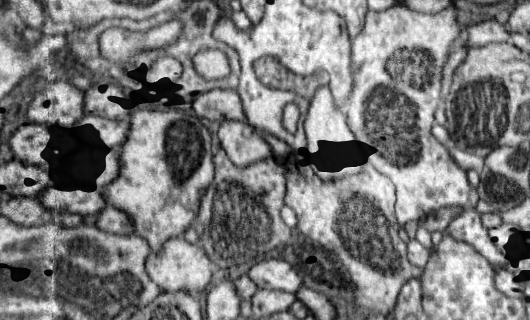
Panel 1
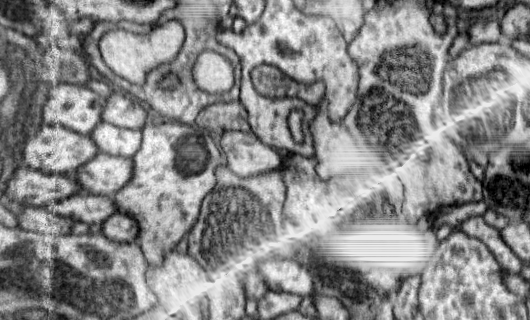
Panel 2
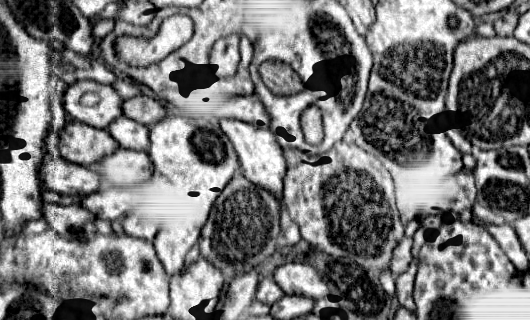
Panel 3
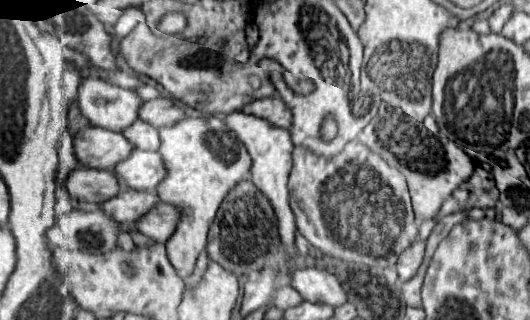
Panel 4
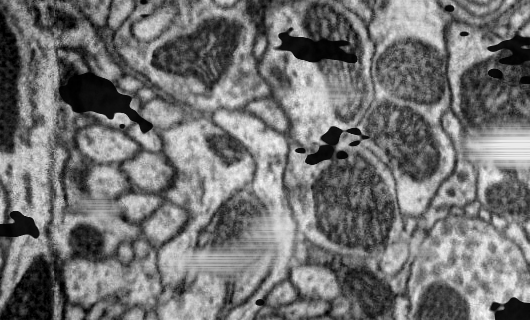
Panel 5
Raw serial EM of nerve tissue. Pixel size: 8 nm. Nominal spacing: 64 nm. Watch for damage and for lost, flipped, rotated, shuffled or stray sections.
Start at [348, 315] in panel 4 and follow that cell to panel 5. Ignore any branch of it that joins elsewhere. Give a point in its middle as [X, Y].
[341, 308]

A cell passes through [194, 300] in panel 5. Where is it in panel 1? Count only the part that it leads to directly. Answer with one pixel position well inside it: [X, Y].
[182, 268]

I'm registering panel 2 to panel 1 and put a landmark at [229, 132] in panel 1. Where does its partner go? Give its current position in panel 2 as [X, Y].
[230, 143]

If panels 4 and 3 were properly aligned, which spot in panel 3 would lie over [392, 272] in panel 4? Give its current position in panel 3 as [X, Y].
[381, 266]

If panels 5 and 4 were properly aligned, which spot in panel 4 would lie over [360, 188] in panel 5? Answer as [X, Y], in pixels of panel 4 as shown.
[368, 191]

